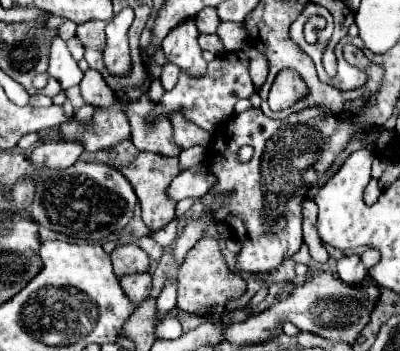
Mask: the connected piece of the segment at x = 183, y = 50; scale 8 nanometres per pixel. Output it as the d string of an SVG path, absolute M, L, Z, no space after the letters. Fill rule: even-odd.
M186 20L178 28L174 28L174 32L164 38L162 50L168 62L178 66L182 72L194 78L206 74L206 62L198 46L198 30L194 20Z

